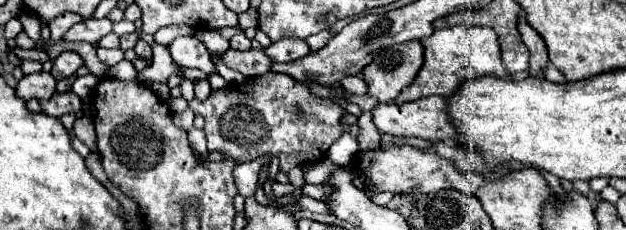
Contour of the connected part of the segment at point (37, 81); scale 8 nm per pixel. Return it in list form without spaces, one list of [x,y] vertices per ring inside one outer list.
[[[36,72],[36,74],[22,76],[16,84],[16,94],[24,100],[30,100],[30,98],[46,100],[54,92],[56,92],[56,80],[48,72]]]

